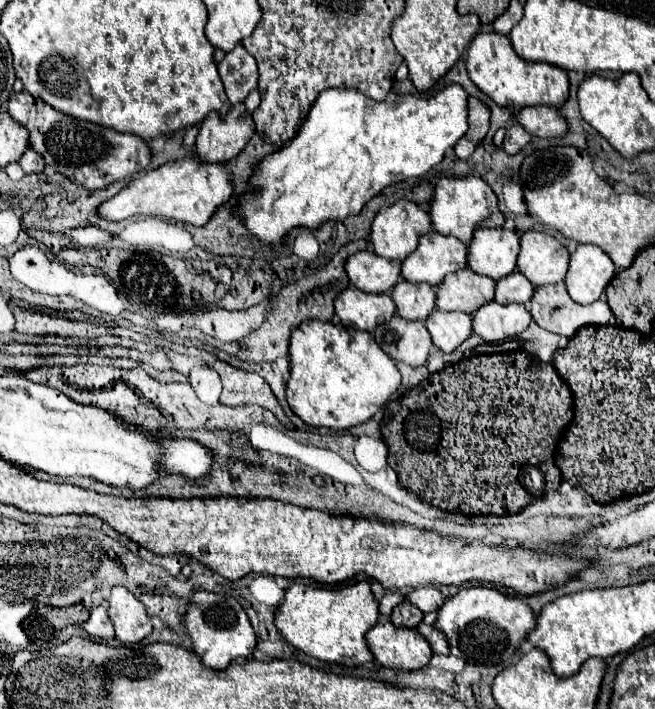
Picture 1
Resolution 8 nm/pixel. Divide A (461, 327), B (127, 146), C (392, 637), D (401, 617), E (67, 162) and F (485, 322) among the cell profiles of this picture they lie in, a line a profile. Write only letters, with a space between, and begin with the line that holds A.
A
B E
C
D
F

